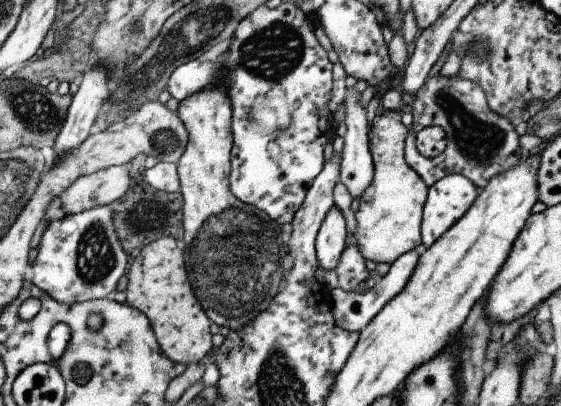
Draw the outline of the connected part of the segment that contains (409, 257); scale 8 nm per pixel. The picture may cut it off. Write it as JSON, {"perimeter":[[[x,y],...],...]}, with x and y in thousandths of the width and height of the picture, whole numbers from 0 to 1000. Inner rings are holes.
{"perimeter":[[[742,611],[711,628],[695,653],[692,667],[642,717],[615,719],[599,707],[588,714],[590,768],[595,796],[617,815],[642,815],[681,756],[688,751],[724,702],[731,672],[738,667],[749,626]]]}

